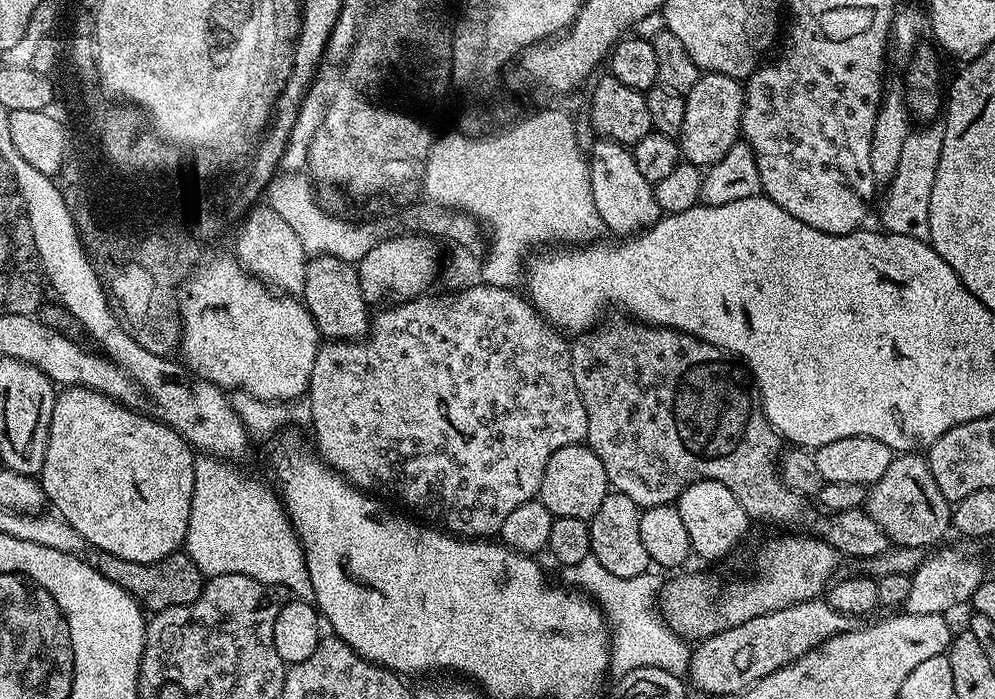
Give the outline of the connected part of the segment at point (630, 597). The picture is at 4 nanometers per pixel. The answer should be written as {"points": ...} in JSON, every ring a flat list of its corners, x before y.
{"points":[[592,555,563,569,563,583,591,597,602,609,607,623,616,624,616,629,613,632,611,629,610,632,608,657,608,666,613,677,622,677,630,670,639,668,661,668,678,677,687,673,692,648,689,641,676,635,665,624,664,617,654,607,654,601,659,597,662,587,662,580,654,572,649,570,634,578,614,578,614,574,610,574,610,570,606,570,606,566,602,566,602,562,598,562,598,558]]}

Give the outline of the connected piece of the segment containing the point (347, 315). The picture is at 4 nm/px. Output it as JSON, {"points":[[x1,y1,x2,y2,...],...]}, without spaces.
{"points":[[313,255,307,263,302,303,314,318,321,337,328,342,355,342,367,336,370,305,358,282,357,265,328,255]]}

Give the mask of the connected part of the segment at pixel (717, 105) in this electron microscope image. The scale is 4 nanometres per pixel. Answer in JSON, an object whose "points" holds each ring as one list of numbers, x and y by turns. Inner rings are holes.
{"points":[[704,72,694,90,684,97,686,115,678,137,680,155,687,163,707,166,727,154,741,135,740,119,744,113,744,90,741,81,720,72]]}

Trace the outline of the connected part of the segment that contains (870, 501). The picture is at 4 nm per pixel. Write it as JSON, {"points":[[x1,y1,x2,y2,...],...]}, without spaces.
{"points":[[900,454,892,459,886,474,878,478,878,482,868,488,868,499,862,505,863,511,868,513,874,522,886,534,886,538,893,545,901,548,927,549,927,544,936,544,947,532,950,532,950,505,937,483,930,474,927,459,920,454]]}

